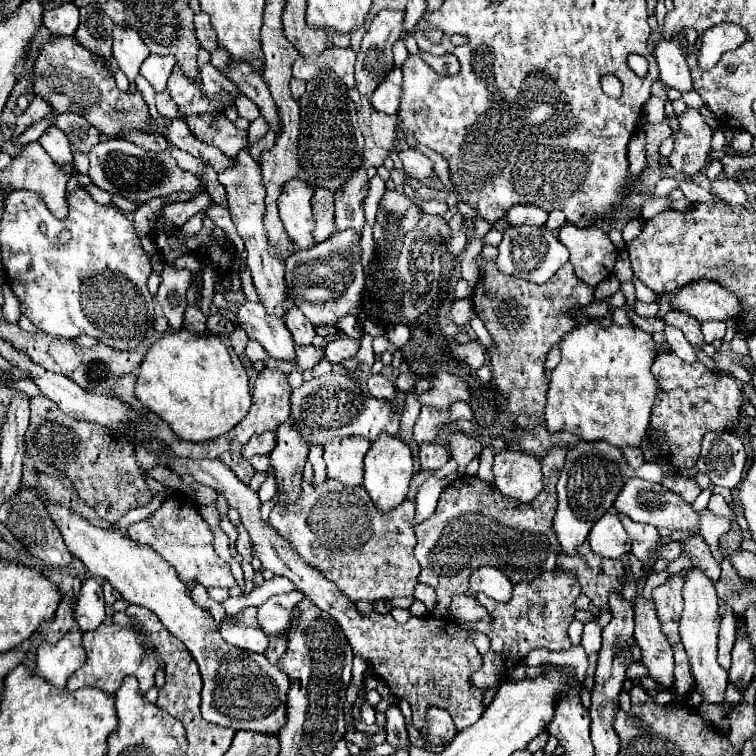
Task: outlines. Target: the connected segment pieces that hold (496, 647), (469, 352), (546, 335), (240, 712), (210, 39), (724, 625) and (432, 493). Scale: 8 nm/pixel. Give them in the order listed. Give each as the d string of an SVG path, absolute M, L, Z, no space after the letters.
M553 570L545 572L535 580L517 582L513 588L513 598L509 602L497 602L483 594L477 594L477 602L491 616L491 632L487 634L491 640L491 648L483 654L483 666L471 676L473 688L497 688L503 680L507 680L509 672L521 664L527 654L535 648L547 650L565 650L571 646L567 636L567 626L575 614L575 598L581 594L581 586L575 574Z
M467 342L467 344L455 344L455 346L465 346L465 362L469 362L471 368L481 368L485 362L485 356L481 354L481 342Z
M567 262L563 268L559 268L559 272L551 280L547 280L545 284L533 284L533 282L527 282L527 280L521 280L515 276L501 274L495 268L495 264L487 264L487 268L483 268L481 278L477 282L477 288L475 288L475 294L473 294L473 304L475 304L477 316L483 320L485 328L489 330L489 334L493 338L495 348L489 350L493 376L495 376L497 388L503 392L503 396L507 396L507 406L509 406L509 412L513 416L523 414L523 412L543 416L545 392L547 392L547 380L543 374L545 358L547 358L549 350L567 332L571 332L571 328L575 328L575 320L571 316L571 310L583 308L591 302L593 302L593 288L575 276L571 262Z
M33 490L35 496L45 504L51 520L63 534L69 552L79 558L93 576L101 576L111 582L111 586L129 602L153 610L163 626L179 638L195 662L203 678L201 692L201 716L207 722L227 726L233 730L253 730L253 732L279 732L285 724L285 704L289 676L277 666L269 664L263 654L243 652L227 644L219 636L219 628L213 624L209 612L197 608L191 600L191 590L179 580L173 566L169 566L151 546L135 544L119 528L97 528L93 522L73 512L65 504L51 502L43 492Z
M205 12L195 14L195 30L197 30L197 40L203 50L211 52L213 48L219 48L219 44L215 40L215 32L209 24L209 14L205 14Z
M727 606L725 612L721 614L721 628L719 628L719 664L725 670L731 668L731 648L735 642L735 630L737 630L735 614Z
M427 478L423 484L421 484L421 488L419 488L419 492L417 492L417 498L415 498L415 504L417 504L417 508L415 508L415 518L413 518L413 526L417 526L417 524L421 524L423 520L427 520L433 512L435 512L435 508L437 508L437 500L439 500L439 496L441 496L441 492L445 490L445 486L447 486L447 482L441 478Z

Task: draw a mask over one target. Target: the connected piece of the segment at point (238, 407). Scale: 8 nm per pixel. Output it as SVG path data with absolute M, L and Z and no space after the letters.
M185 328L179 332L165 334L147 350L137 372L135 396L139 398L143 408L157 414L171 426L171 430L179 438L189 442L205 442L229 432L235 424L239 424L239 420L243 420L243 416L249 412L251 406L249 378L239 356L233 352L229 338L211 334L199 336Z

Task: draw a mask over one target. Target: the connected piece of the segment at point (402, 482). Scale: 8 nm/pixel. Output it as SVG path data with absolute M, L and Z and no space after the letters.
M379 436L379 440L375 440L375 444L371 444L367 456L365 456L365 468L363 468L363 486L371 498L371 502L375 504L375 508L381 514L387 514L391 510L395 510L407 496L409 492L409 482L413 476L413 456L411 450L405 442L401 442L399 438L391 438L391 436Z

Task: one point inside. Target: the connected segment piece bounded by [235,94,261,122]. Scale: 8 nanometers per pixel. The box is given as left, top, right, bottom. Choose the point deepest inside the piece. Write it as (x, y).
(246, 108)

